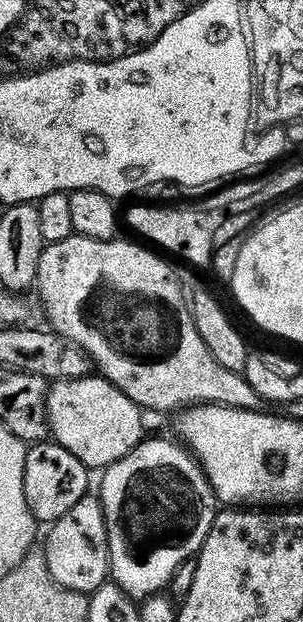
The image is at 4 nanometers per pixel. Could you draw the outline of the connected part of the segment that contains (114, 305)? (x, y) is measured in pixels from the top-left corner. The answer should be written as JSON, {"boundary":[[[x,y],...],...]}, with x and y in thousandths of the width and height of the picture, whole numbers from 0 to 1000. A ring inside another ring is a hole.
{"boundary":[[[244,376],[208,383],[208,389],[168,389],[139,397],[129,408],[129,428],[122,429],[116,471],[122,469],[139,492],[149,494],[149,508],[162,513],[158,526],[172,532],[191,534],[208,543],[241,550],[248,556],[271,559],[294,571],[297,587],[347,609],[370,614],[383,624],[406,627],[406,633],[419,633],[419,640],[432,640],[432,646],[446,646],[472,659],[508,656],[518,662],[564,661],[561,664],[568,664],[574,659],[617,656],[630,650],[733,650],[766,656],[858,658],[868,650],[861,637],[842,633],[842,627],[828,627],[828,621],[809,613],[805,603],[723,588],[723,582],[710,582],[696,563],[683,563],[670,543],[657,543],[657,531],[644,531],[637,506],[624,503],[617,476],[597,471],[594,453],[571,445],[568,434],[528,418],[535,413],[515,404],[482,397],[475,391],[436,392],[426,386],[399,384],[330,386],[327,383],[287,383]]]}

